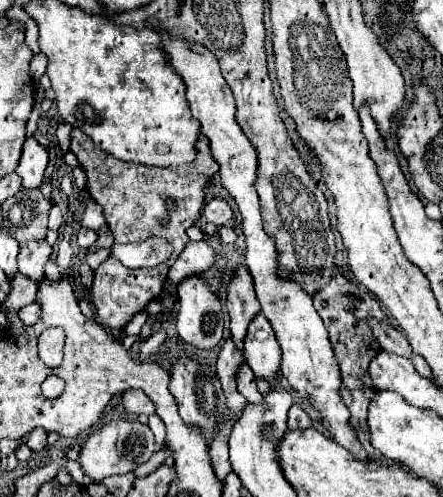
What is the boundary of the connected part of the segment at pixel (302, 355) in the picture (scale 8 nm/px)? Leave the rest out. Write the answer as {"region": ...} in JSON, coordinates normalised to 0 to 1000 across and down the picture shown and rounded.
{"region":[[[375,64],[361,68],[370,76],[370,97],[384,113],[384,125],[397,133],[397,145],[420,165],[433,229],[456,249],[456,270],[474,282],[483,318],[497,330],[497,366],[528,398],[537,427],[546,435],[546,467],[555,475],[551,527],[573,559],[573,579],[578,579],[582,608],[591,616],[591,632],[609,644],[637,700],[632,748],[650,765],[655,781],[704,813],[745,881],[767,897],[777,897],[799,922],[831,926],[831,913],[813,893],[804,865],[790,857],[790,825],[767,797],[772,757],[749,692],[740,684],[740,664],[727,640],[718,636],[704,600],[677,579],[677,571],[650,555],[632,555],[628,547],[632,535],[628,535],[623,487],[596,463],[587,402],[573,378],[573,366],[582,358],[582,310],[528,237],[533,225],[528,189],[515,177],[510,161],[501,161],[501,145],[474,101],[456,97],[456,89],[402,89],[402,80],[384,80]]]}

